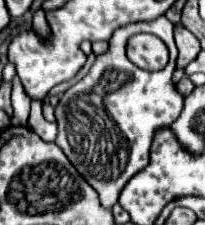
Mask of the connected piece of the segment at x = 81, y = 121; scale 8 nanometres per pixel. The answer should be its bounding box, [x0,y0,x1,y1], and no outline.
[55,16,183,208]

